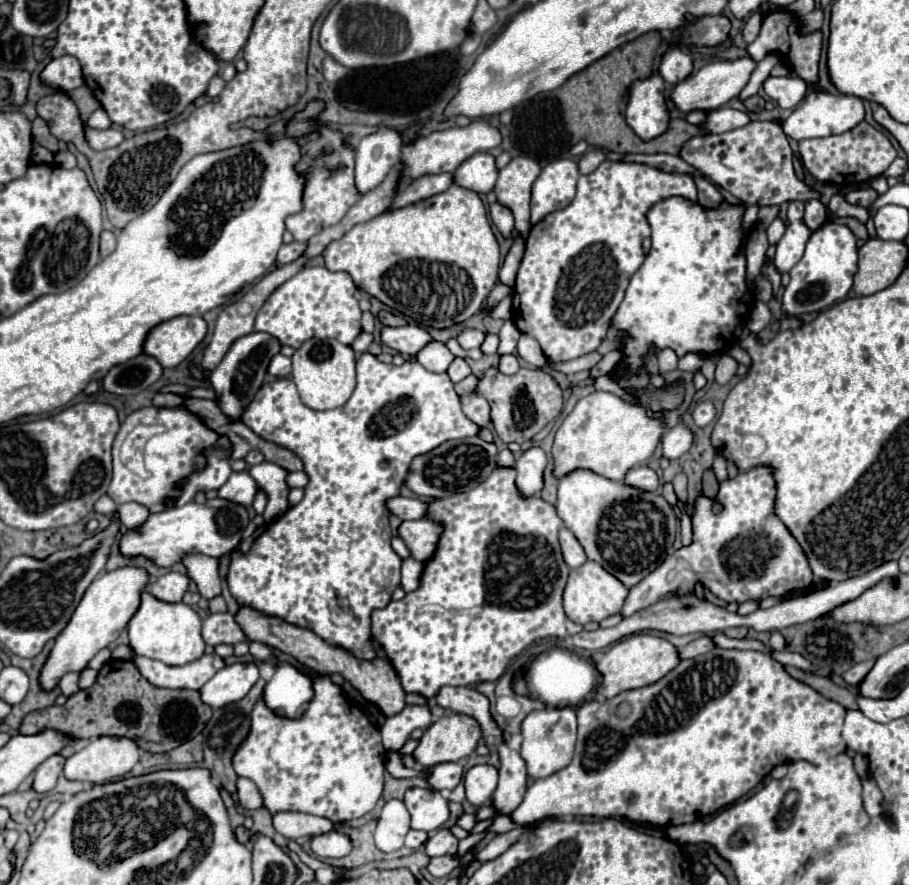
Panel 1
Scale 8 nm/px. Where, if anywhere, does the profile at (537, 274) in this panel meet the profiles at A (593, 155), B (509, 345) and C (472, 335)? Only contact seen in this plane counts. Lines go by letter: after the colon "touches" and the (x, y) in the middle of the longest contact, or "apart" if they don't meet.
A: touches (594, 170)
B: touches (515, 325)
C: apart

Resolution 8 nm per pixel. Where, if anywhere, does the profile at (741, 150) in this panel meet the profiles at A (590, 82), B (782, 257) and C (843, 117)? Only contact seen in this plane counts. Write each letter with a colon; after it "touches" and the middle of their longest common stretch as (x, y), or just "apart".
A: touches (690, 138)
B: touches (796, 200)
C: touches (783, 131)

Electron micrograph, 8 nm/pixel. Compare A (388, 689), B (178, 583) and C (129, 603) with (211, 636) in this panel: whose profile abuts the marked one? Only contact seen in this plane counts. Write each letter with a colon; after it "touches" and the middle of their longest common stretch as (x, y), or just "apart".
A: touches (239, 626)
B: apart
C: apart

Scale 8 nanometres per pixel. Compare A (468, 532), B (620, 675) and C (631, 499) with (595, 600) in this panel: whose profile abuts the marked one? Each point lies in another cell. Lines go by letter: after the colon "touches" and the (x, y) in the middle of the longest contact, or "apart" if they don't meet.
A: touches (562, 603)
B: apart
C: touches (609, 572)

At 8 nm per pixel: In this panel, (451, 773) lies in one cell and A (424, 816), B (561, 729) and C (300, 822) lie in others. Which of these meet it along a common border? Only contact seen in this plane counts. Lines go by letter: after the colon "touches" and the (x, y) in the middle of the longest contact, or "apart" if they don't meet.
A: touches (435, 788)
B: apart
C: apart

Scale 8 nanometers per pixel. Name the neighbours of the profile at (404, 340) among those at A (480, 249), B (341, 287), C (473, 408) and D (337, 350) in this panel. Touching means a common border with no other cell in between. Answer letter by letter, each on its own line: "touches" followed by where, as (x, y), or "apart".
A: touches (417, 324)
B: apart
C: apart
D: apart

